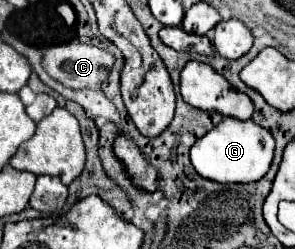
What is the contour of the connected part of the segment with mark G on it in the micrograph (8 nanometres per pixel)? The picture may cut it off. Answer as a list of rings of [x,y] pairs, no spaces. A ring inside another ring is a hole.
[[[223,119],[207,135],[195,141],[191,147],[191,163],[195,171],[217,183],[255,183],[265,177],[271,167],[275,151],[275,139],[269,131],[253,123],[251,119],[241,123],[239,119]]]

